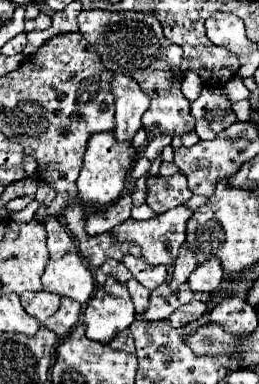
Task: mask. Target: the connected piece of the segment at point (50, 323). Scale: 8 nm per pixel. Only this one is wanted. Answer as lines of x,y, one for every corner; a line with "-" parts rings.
62,296
62,306
44,322
44,326
50,328
50,330
54,330
62,338
62,336
66,336
66,334
72,332
74,324
78,322
80,310
82,310
82,306
78,302

